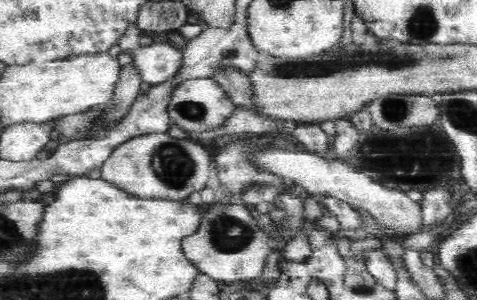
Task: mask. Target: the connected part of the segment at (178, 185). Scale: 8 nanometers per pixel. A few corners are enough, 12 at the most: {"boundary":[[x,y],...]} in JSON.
{"boundary":[[165,132],[113,149],[101,180],[184,200],[205,188],[209,147]]}

